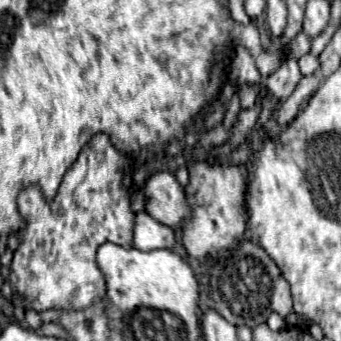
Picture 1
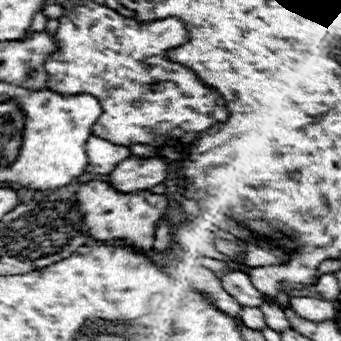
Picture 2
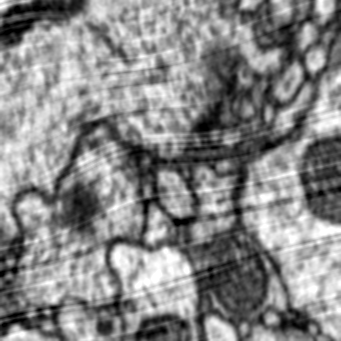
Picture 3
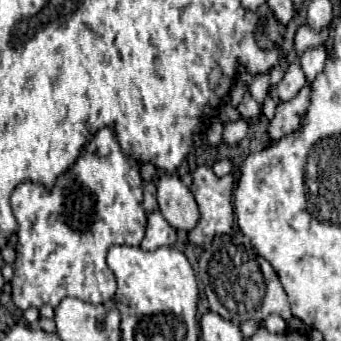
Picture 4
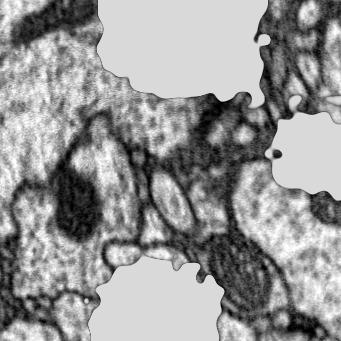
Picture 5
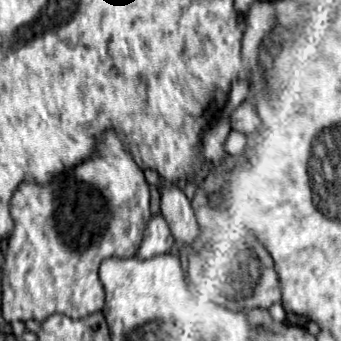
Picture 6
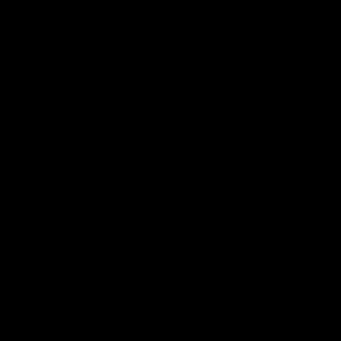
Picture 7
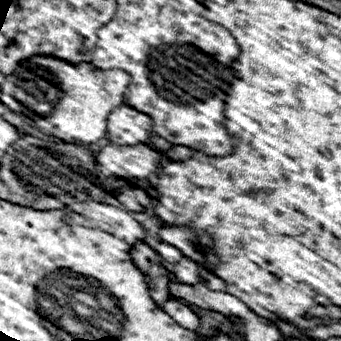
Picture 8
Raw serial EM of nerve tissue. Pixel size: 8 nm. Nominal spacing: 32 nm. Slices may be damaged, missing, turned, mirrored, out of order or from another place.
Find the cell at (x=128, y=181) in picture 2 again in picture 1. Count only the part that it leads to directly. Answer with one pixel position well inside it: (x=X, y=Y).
(x=164, y=203)

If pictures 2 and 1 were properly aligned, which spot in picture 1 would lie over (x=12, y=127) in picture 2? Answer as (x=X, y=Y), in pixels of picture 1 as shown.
(x=152, y=318)

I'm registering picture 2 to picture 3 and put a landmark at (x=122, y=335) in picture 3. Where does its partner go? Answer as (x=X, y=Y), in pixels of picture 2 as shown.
(x=18, y=89)

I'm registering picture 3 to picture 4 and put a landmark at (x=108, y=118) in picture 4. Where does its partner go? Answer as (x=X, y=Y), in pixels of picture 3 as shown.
(x=108, y=112)

